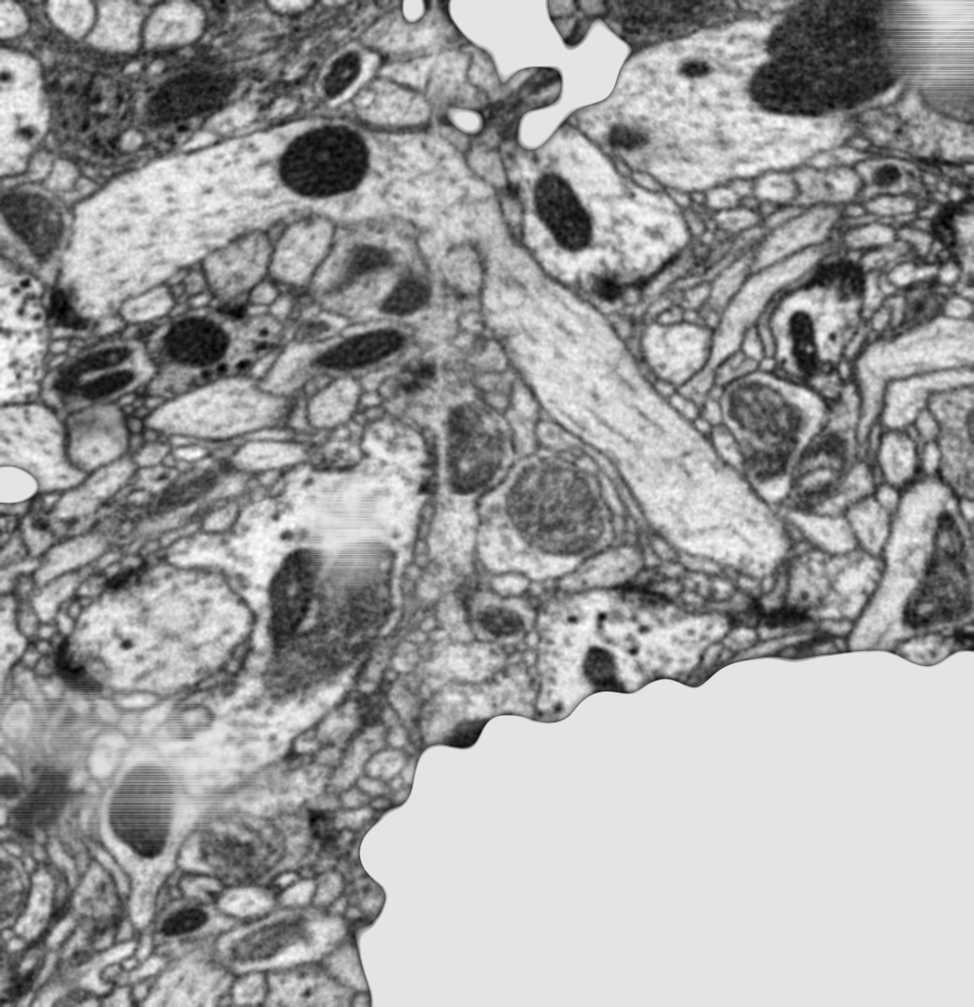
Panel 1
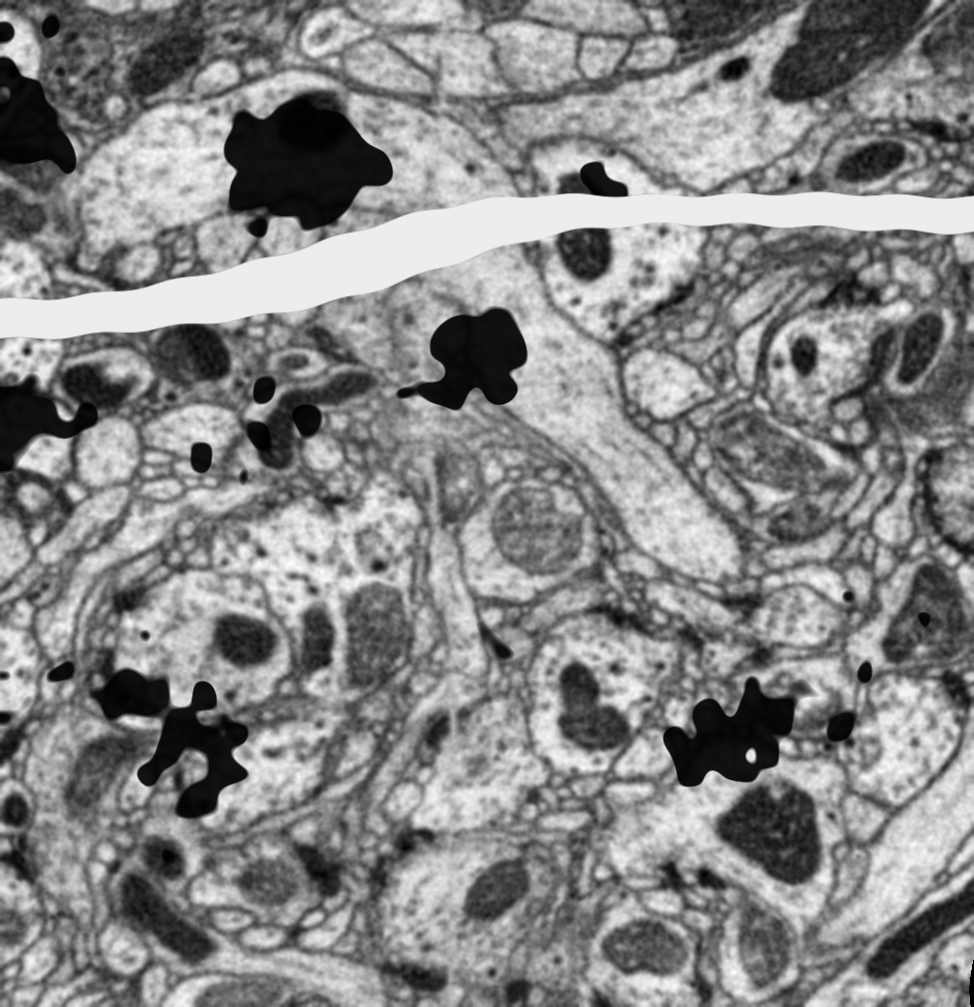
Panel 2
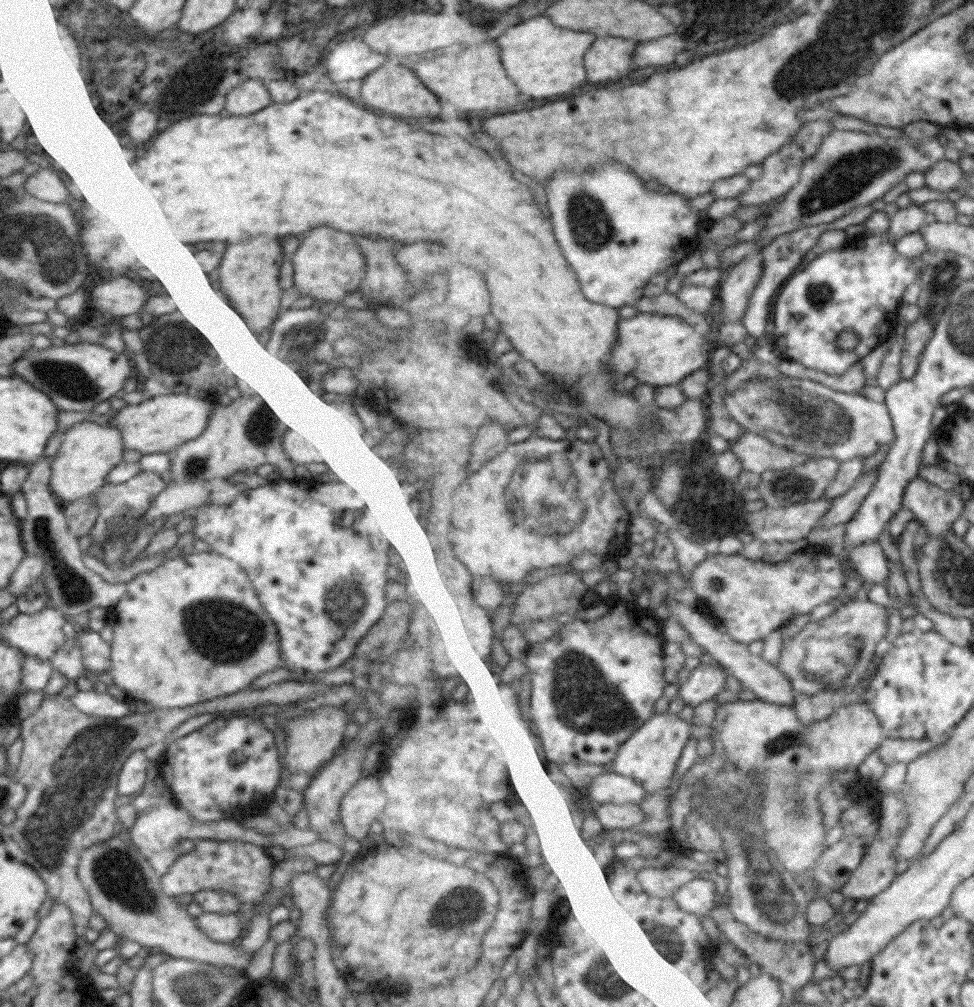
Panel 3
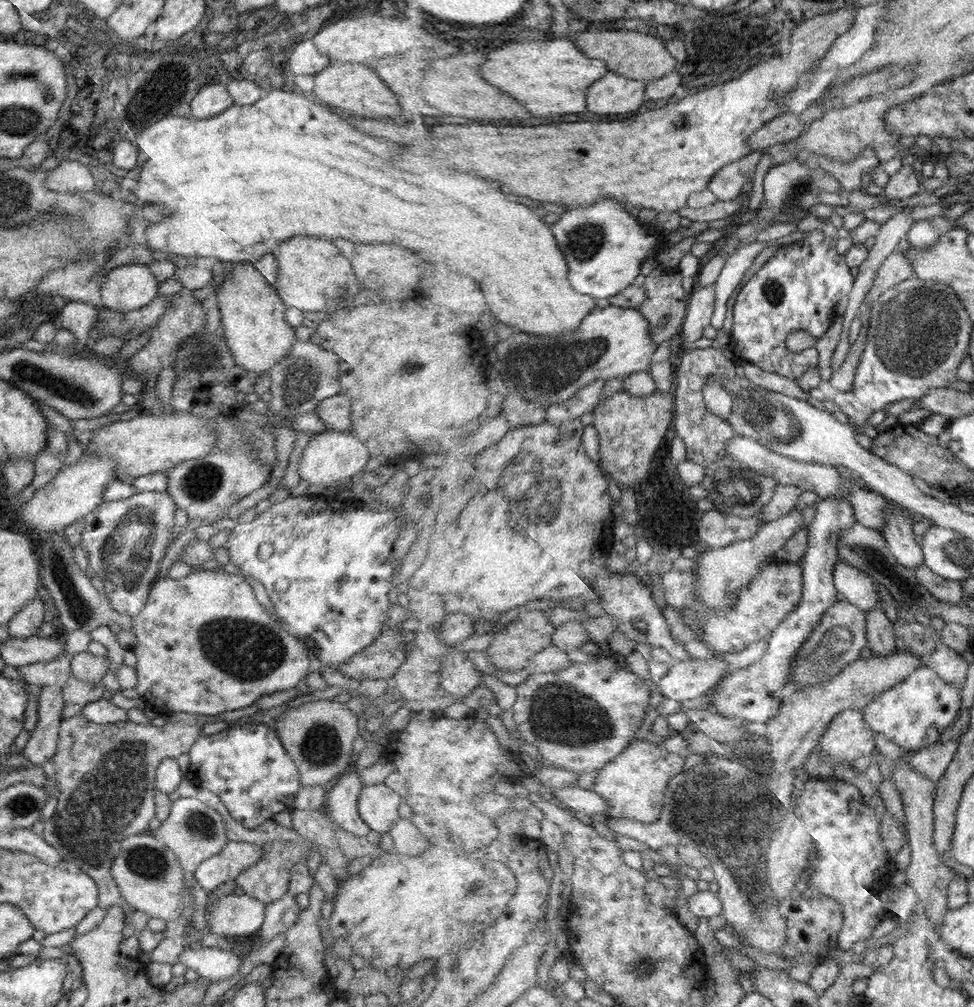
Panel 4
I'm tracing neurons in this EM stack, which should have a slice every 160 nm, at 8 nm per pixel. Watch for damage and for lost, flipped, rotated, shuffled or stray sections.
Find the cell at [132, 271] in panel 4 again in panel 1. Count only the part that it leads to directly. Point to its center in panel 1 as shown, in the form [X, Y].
[155, 304]

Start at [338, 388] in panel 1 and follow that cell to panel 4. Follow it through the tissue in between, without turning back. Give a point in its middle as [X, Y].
[327, 458]

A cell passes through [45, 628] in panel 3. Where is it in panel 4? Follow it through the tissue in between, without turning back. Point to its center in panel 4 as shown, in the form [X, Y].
[16, 653]

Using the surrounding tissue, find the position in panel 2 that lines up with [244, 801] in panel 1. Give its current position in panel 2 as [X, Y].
[272, 836]

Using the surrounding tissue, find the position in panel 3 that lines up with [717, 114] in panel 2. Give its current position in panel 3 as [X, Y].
[726, 107]

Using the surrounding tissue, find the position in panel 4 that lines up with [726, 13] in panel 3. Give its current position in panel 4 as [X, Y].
[717, 38]

